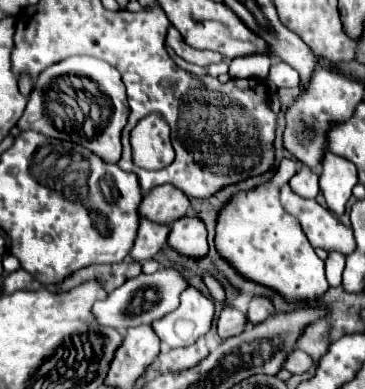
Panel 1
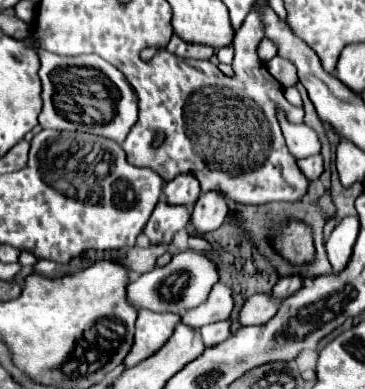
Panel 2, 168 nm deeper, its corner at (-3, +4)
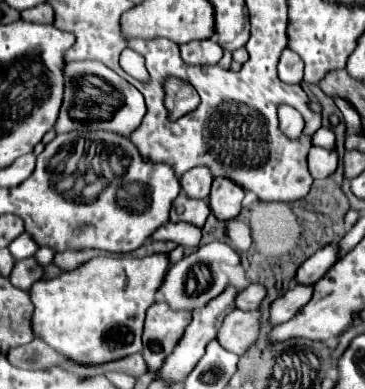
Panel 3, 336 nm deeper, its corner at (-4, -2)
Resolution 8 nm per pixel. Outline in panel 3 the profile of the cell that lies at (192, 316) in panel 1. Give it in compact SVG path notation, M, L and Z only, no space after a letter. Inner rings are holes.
M249 284L243 292L239 292L237 308L239 310L255 310L261 306L265 296L267 296L267 288L263 284Z

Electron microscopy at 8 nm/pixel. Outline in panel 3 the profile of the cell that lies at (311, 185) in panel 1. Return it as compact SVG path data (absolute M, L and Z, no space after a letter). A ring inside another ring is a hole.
M313 146L309 152L309 172L313 178L327 178L337 170L339 154L335 150L325 150Z

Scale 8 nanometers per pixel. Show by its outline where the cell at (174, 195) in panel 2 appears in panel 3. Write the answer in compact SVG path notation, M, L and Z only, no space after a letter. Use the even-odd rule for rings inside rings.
M205 166L193 168L181 176L181 188L191 198L207 198L211 190L211 182L213 182L213 174L209 174Z

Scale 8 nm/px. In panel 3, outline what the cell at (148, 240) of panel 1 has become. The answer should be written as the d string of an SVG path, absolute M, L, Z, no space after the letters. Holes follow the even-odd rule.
M179 194L173 202L173 208L171 208L171 222L183 220L183 222L191 222L195 226L203 226L209 214L211 214L209 202Z

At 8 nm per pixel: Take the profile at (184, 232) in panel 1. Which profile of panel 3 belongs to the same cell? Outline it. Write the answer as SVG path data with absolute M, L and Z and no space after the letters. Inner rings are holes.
M215 178L207 202L219 220L231 220L239 214L243 196L245 190L235 182L229 182L229 178Z

